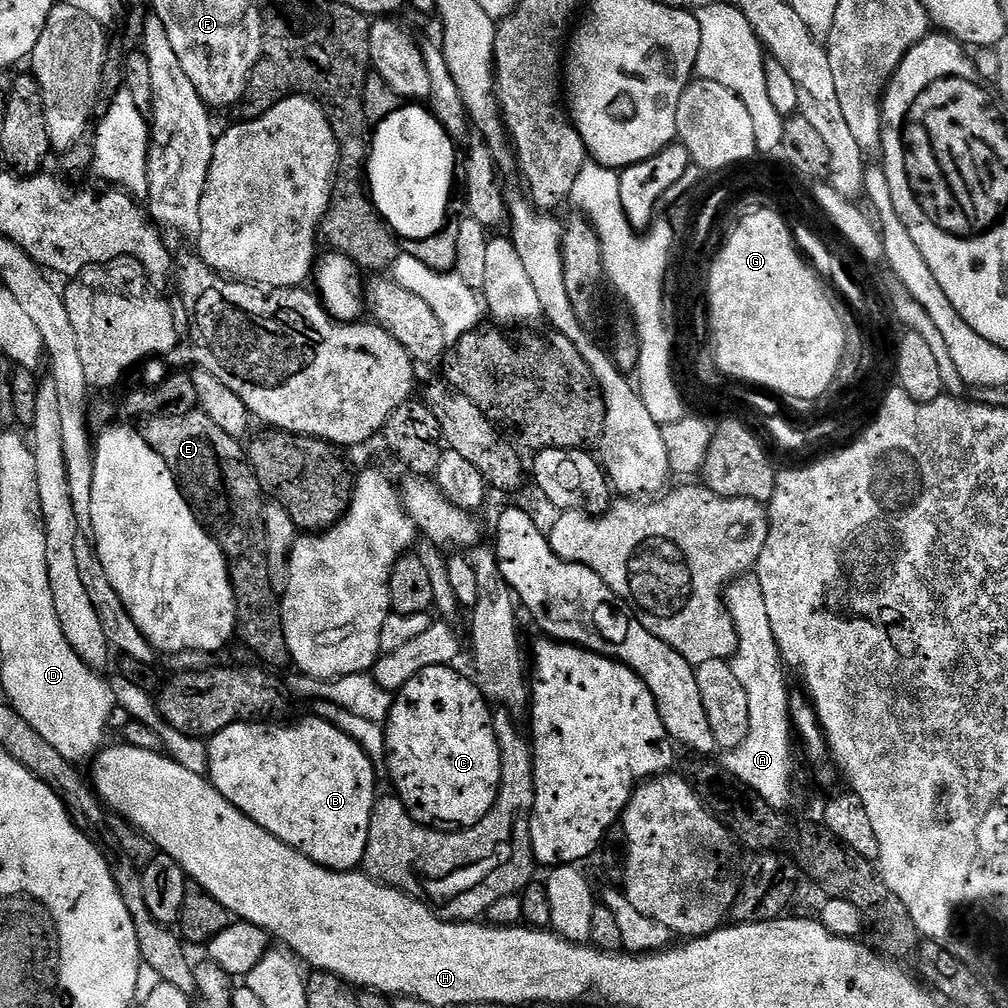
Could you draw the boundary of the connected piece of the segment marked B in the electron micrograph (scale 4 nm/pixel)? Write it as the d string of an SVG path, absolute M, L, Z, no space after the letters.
M314 715L305 716L305 720L300 720L297 724L241 722L226 726L226 730L222 730L217 736L211 737L207 741L208 771L206 775L212 781L213 786L222 794L222 798L229 800L238 810L242 810L242 814L246 814L246 818L258 822L258 826L262 826L262 830L274 834L274 838L278 838L295 852L301 852L303 856L310 858L315 864L320 864L323 868L333 868L335 872L351 872L359 869L364 862L372 811L378 799L378 791L376 792L378 777L370 758L366 758L366 750L362 750L362 746L358 746L358 742L354 742L354 738L350 738L350 734L338 730L338 726L334 726L330 722L319 720Z

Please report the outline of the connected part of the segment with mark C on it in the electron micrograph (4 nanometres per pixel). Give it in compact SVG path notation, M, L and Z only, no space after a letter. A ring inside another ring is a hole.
M430 666L426 670L422 670L414 678L410 678L410 682L406 682L406 686L395 693L392 702L392 712L388 716L386 731L386 746L388 747L388 774L387 779L392 780L395 795L400 797L407 810L414 819L420 824L429 826L455 826L457 829L473 828L482 818L486 818L486 814L494 806L496 795L500 789L500 751L498 750L498 742L496 735L492 729L493 713L488 712L490 709L489 701L485 700L484 695L476 689L475 683L471 679L468 680L457 669L452 666Z

